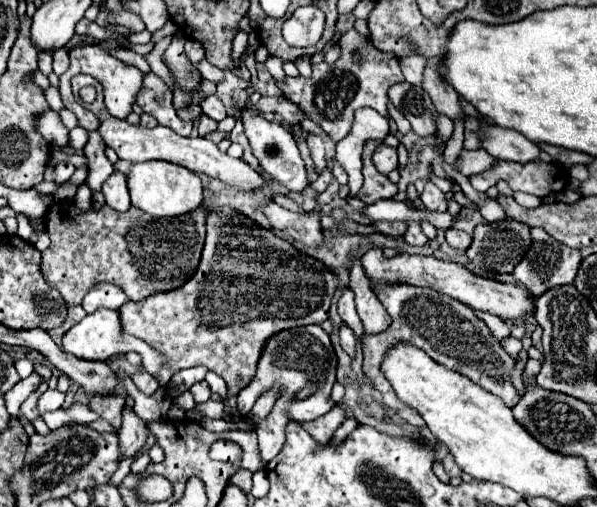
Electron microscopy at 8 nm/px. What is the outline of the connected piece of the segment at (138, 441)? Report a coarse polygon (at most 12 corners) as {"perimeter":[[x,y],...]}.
{"perimeter":[[123,406],[117,432],[123,456],[143,448],[149,430],[145,422]]}

